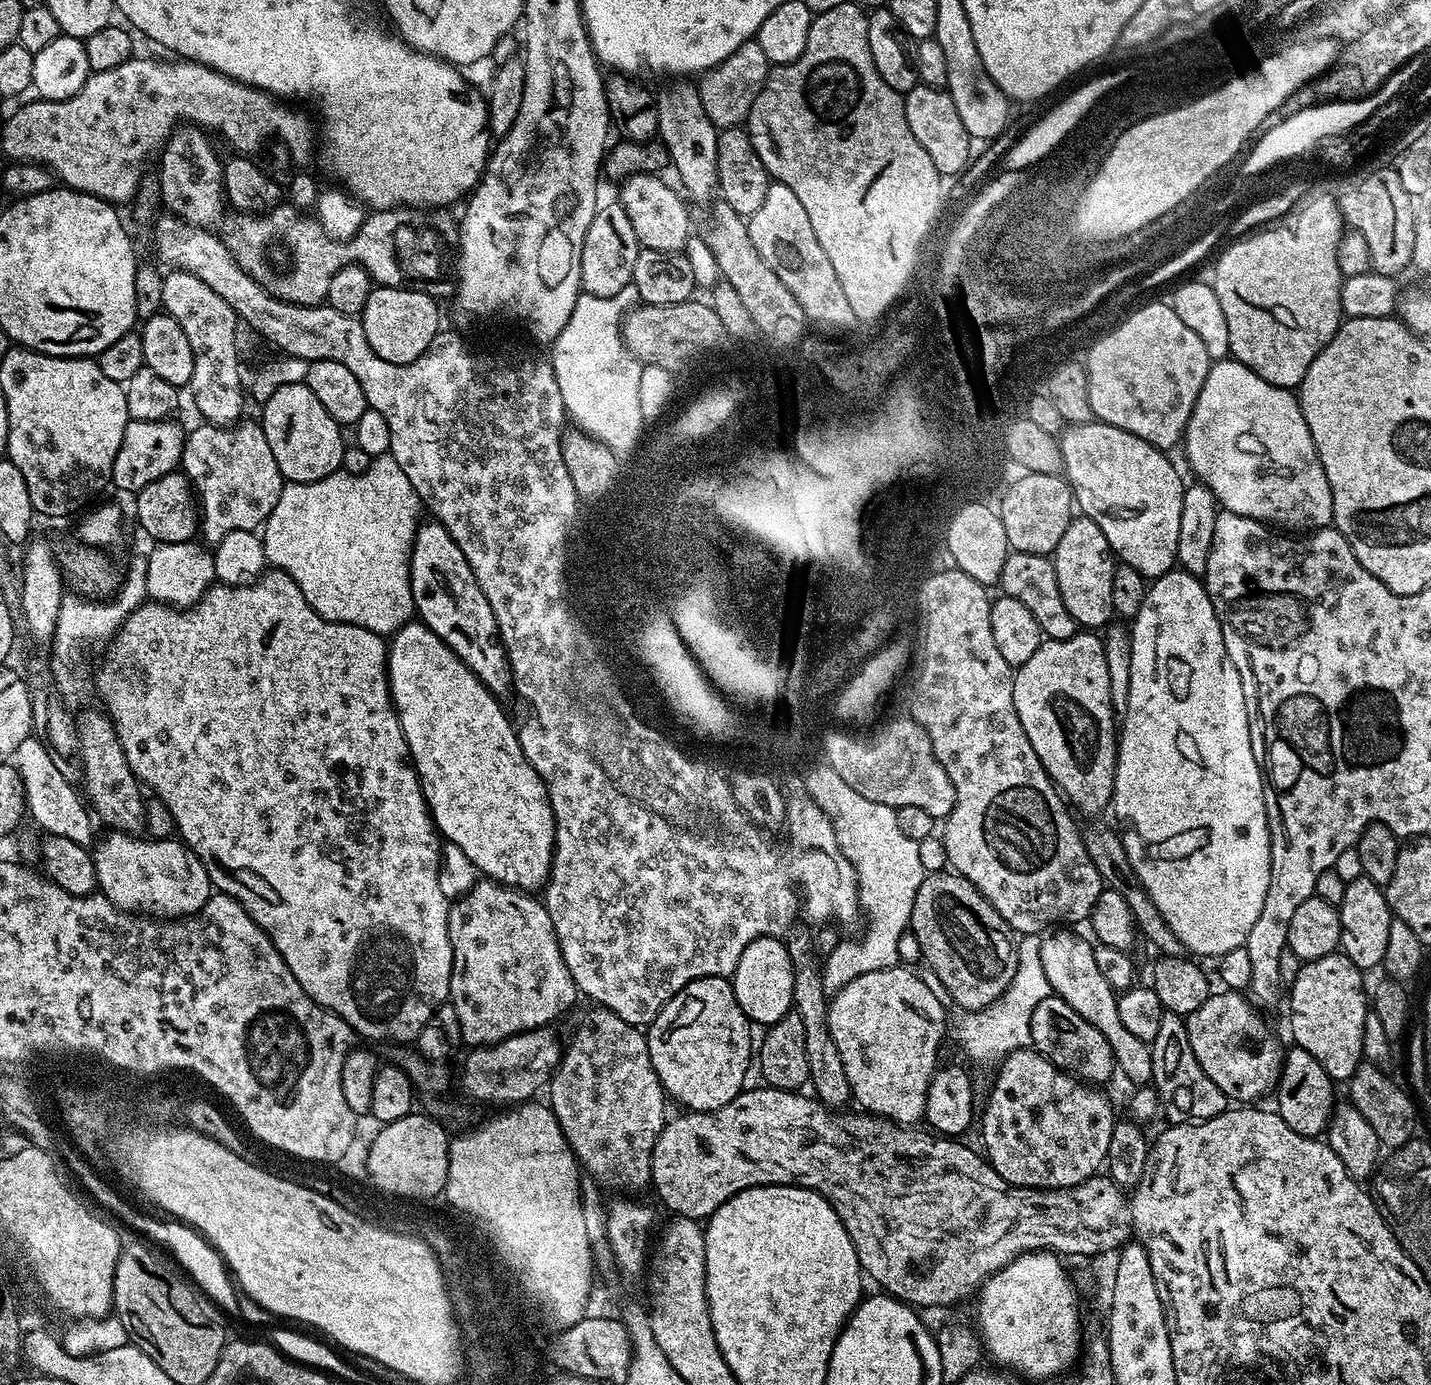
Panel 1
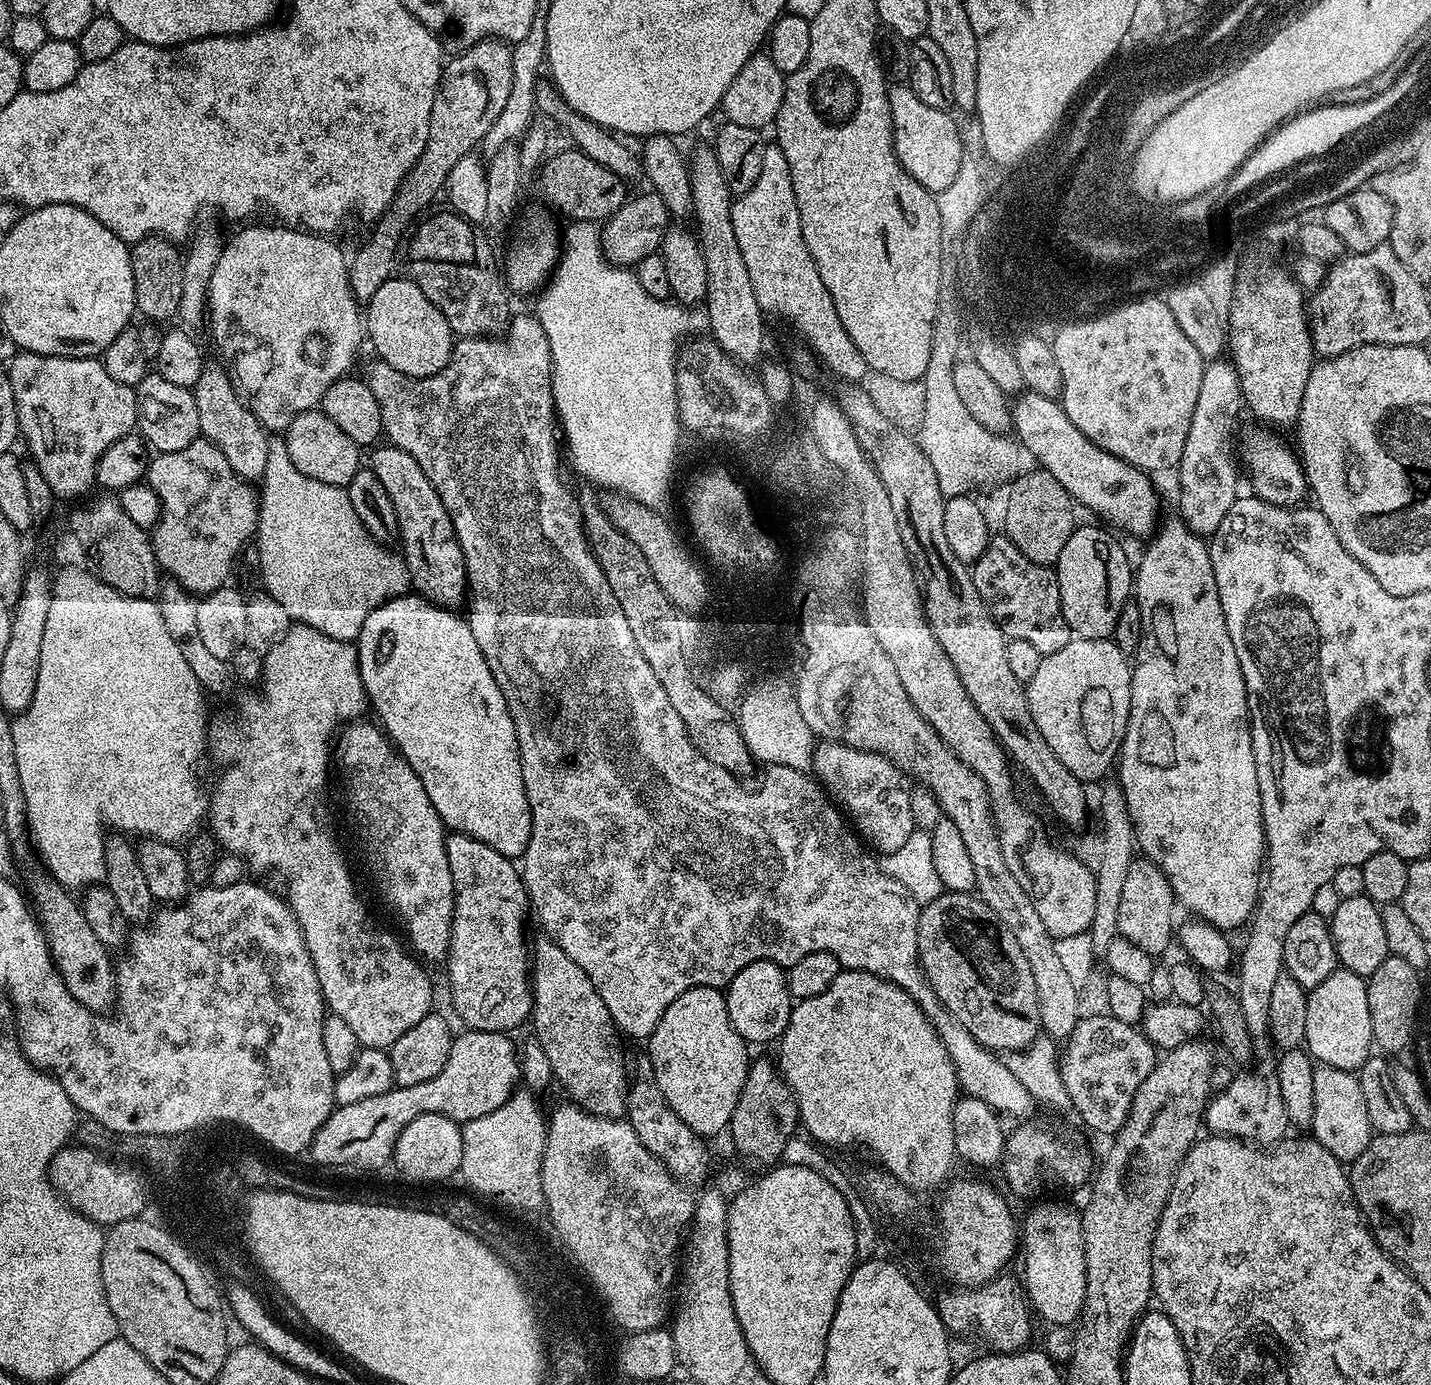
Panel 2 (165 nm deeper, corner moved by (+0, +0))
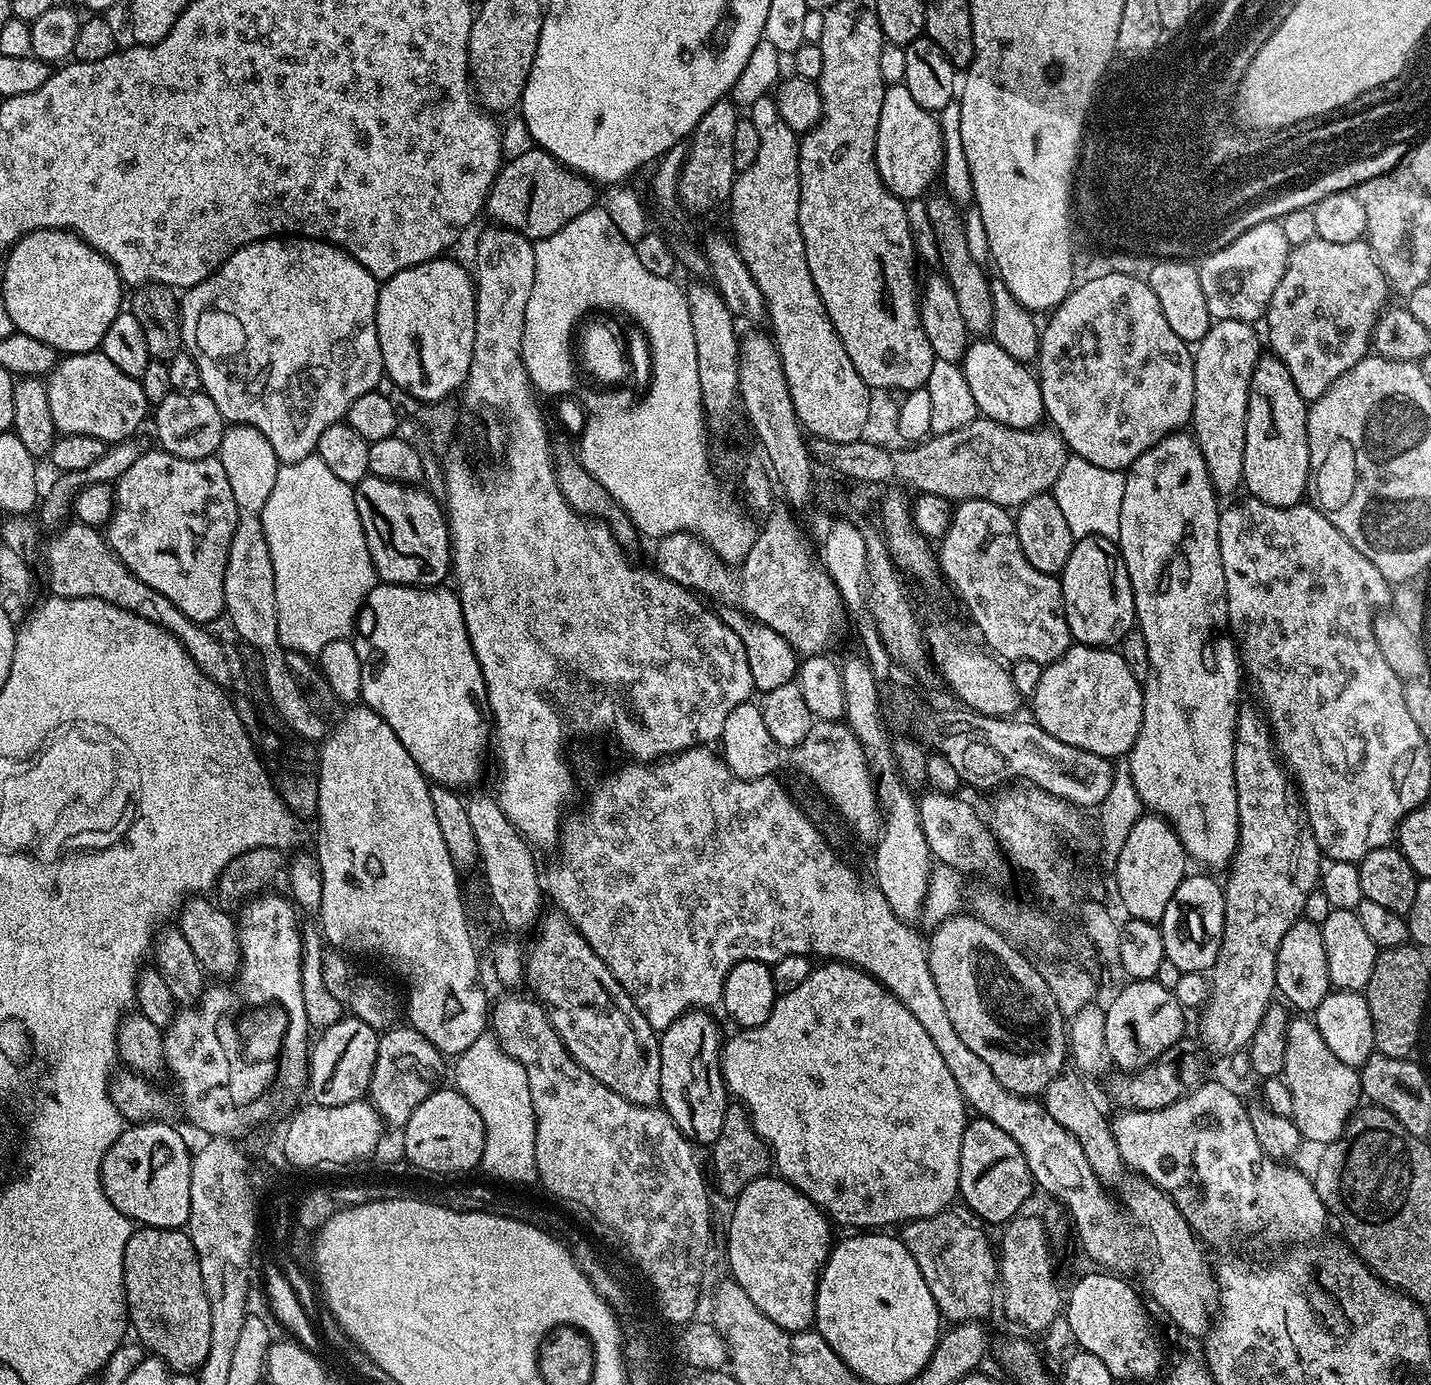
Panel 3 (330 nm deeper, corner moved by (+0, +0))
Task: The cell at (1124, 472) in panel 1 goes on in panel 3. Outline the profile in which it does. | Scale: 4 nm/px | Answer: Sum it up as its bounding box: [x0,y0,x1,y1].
[964,338,1045,428]

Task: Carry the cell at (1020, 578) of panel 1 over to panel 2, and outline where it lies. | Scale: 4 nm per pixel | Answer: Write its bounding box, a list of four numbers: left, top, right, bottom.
[970,535,1074,656]

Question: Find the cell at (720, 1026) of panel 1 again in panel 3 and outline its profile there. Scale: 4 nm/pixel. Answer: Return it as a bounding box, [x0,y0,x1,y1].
[659,1010,730,1146]

